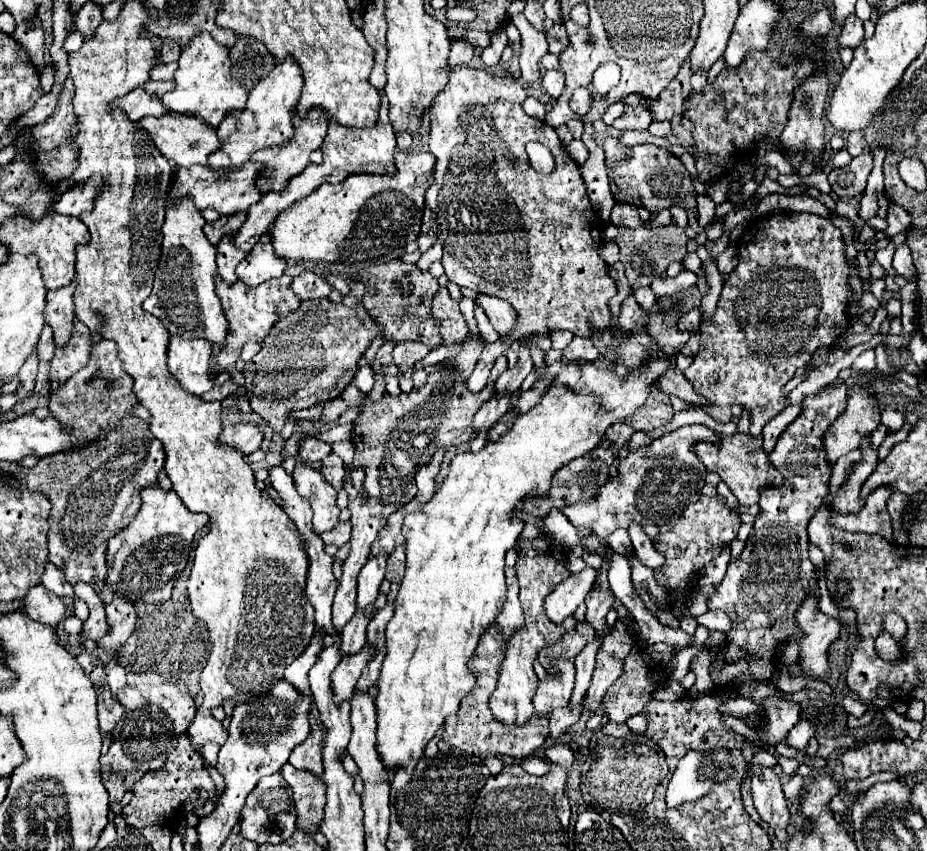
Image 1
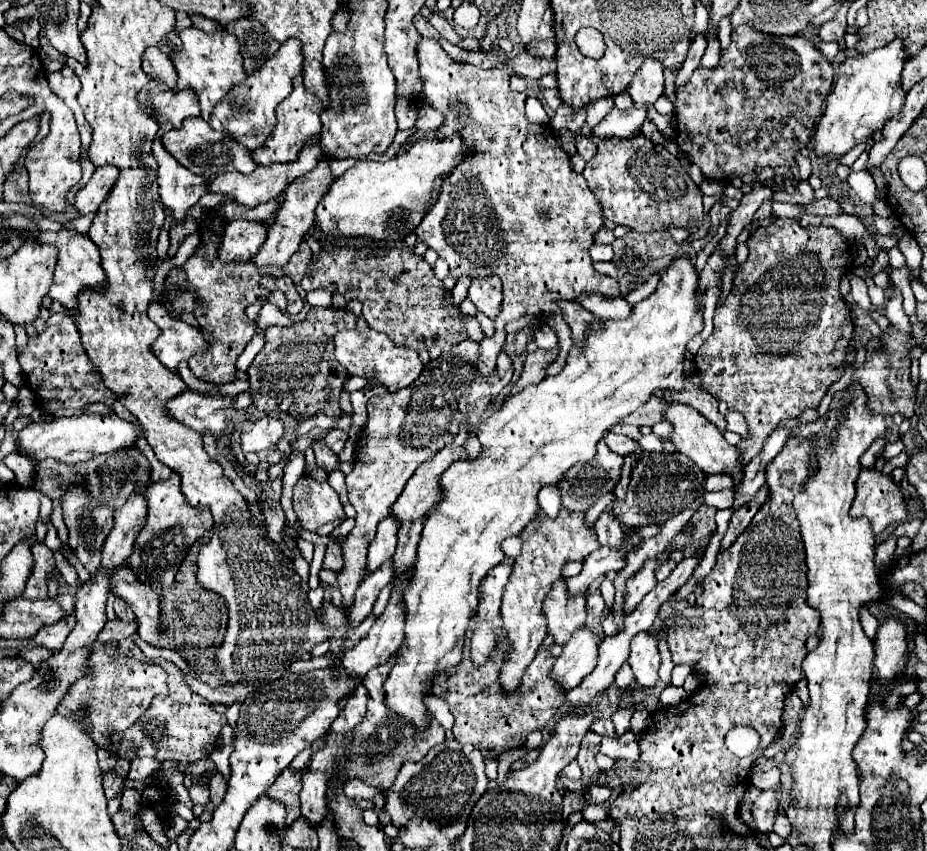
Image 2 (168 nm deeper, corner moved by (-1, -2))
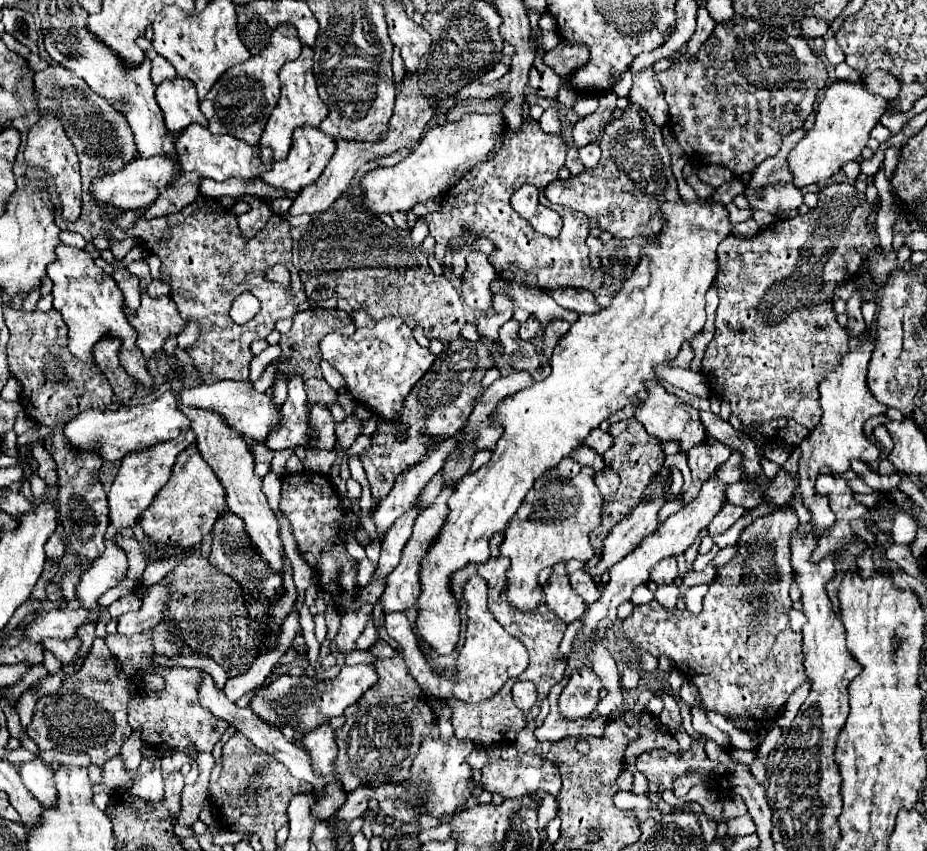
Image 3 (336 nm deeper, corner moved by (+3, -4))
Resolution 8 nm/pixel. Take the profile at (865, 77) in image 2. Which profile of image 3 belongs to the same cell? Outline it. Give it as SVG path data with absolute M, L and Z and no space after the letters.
M862 80L832 82L824 92L824 100L818 104L814 128L808 130L806 136L796 144L796 148L788 154L794 184L798 188L804 188L812 182L826 182L842 168L842 164L856 160L870 138L870 130L880 122L882 114L888 112L888 106L890 102L878 94L868 92Z

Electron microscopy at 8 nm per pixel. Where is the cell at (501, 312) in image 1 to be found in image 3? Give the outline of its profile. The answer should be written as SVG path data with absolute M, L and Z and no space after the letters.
M472 252L466 258L468 268L462 278L462 300L474 310L488 310L492 308L492 292L490 284L496 278L492 264L488 262L486 254Z

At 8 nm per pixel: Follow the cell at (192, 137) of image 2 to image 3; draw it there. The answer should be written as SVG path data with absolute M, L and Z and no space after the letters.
M190 124L180 132L180 136L176 138L176 152L178 152L180 168L184 172L198 172L200 176L212 178L212 180L228 180L232 176L252 180L268 172L268 168L272 168L272 152L268 152L268 148L260 144L250 146L228 134L216 136L200 124Z

